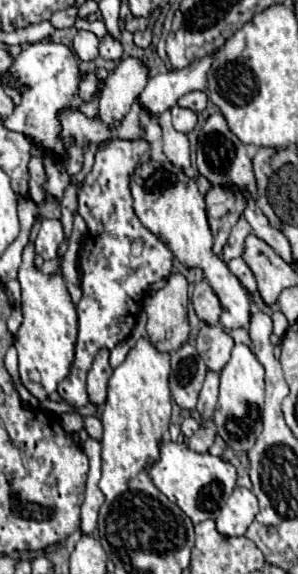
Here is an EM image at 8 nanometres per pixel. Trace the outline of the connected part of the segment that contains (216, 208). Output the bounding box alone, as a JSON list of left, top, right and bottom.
[205,187,247,255]

